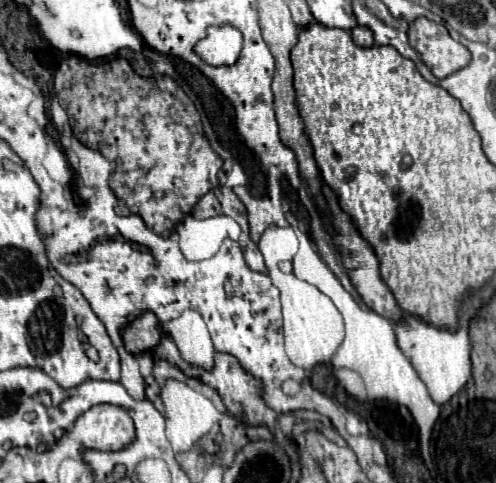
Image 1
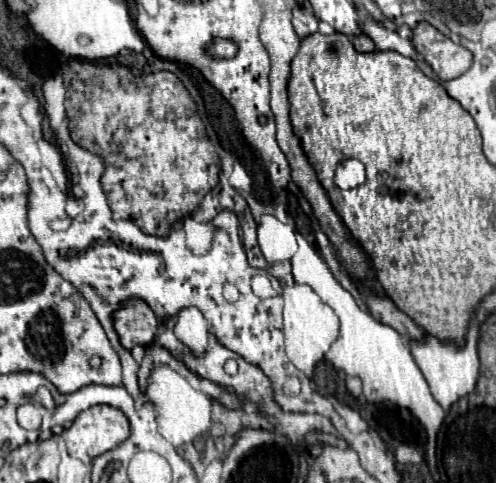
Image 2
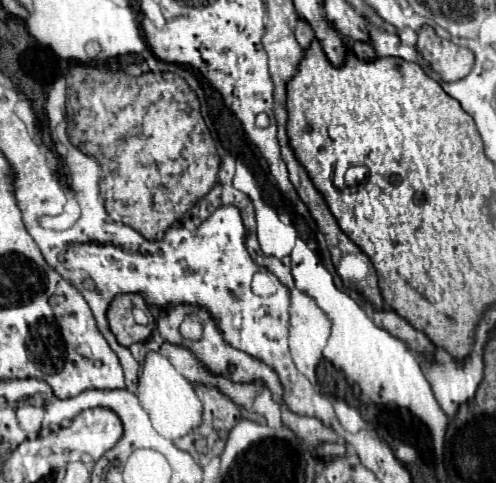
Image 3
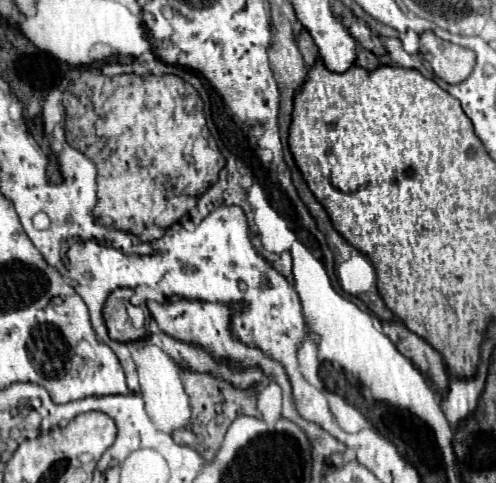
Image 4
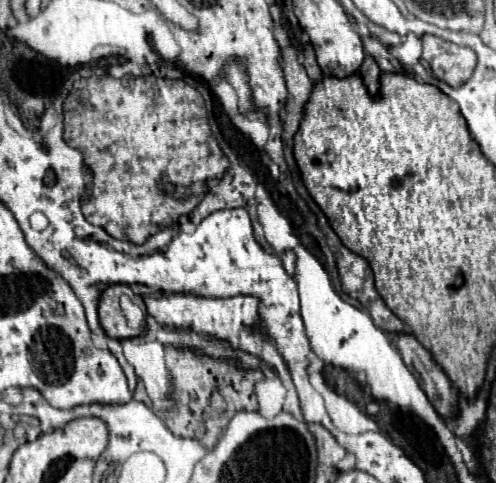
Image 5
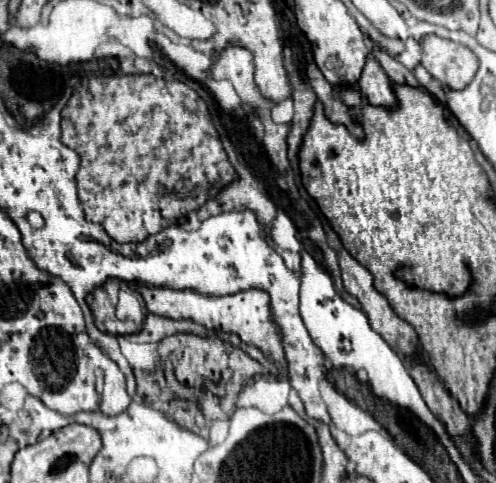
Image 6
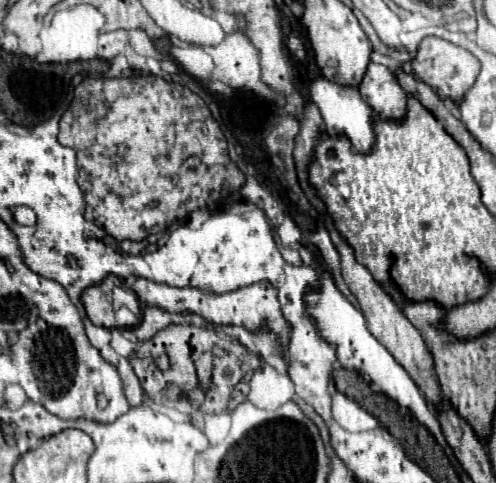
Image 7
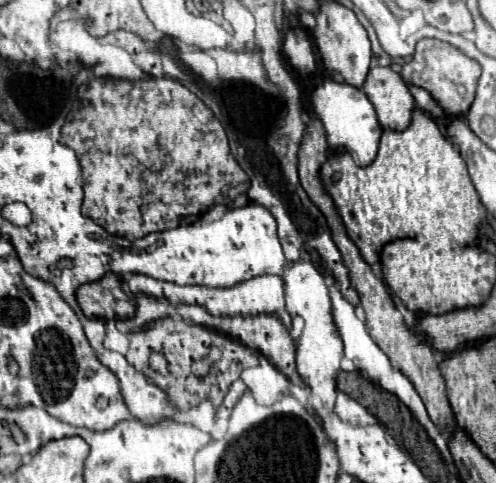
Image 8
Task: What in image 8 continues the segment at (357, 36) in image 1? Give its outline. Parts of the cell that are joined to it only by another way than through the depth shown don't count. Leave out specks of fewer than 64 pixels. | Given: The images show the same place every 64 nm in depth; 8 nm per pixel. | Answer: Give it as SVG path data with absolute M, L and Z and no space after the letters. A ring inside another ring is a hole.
M374 66L364 82L366 96L376 108L380 126L384 130L406 130L412 122L416 100L400 74L388 66Z

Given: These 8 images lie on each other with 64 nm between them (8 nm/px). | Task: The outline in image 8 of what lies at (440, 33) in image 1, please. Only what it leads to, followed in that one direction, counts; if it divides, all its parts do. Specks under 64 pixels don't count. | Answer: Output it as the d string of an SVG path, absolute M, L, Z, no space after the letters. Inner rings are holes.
M420 40L416 44L416 52L410 62L402 66L402 78L406 84L424 88L430 92L430 96L444 108L446 118L462 118L468 108L474 102L478 78L480 78L480 64L468 56L464 56L458 48L450 46L448 42L442 40Z

